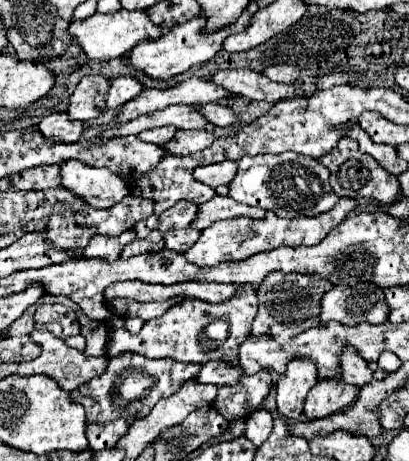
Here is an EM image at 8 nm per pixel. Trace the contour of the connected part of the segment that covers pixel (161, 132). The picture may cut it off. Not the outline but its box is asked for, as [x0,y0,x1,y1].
[139,125,177,145]

